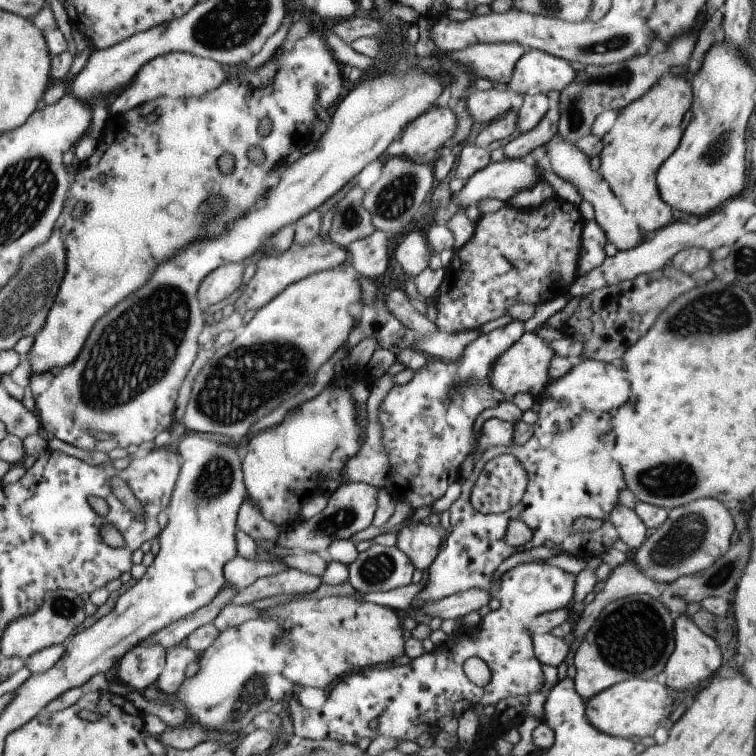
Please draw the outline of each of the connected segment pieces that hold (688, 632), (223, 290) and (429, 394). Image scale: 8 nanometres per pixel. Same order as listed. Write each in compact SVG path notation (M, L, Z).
M680 614L674 622L674 634L675 634L675 647L667 660L664 667L664 684L668 688L674 690L676 686L676 692L688 692L690 686L692 688L698 688L702 686L704 682L710 680L712 674L718 672L718 668L722 666L722 654L720 654L720 645L714 638L706 636L696 624L692 616L686 614Z
M228 263L210 272L198 286L198 302L206 308L236 292L244 278L245 263Z
M514 321L497 328L488 334L481 333L476 340L472 340L462 356L456 362L427 363L414 370L414 378L406 384L394 385L382 400L378 408L378 422L380 422L380 440L384 442L384 450L388 454L388 478L384 486L396 502L406 502L414 511L423 506L432 506L441 496L444 496L450 484L459 480L462 462L478 448L478 438L474 432L474 423L478 415L488 408L494 408L502 402L513 402L514 396L500 394L490 386L490 372L494 362L502 356L526 332L523 321Z

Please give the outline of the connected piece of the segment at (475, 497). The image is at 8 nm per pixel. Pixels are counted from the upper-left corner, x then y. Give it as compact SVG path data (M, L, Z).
M510 453L494 456L471 489L472 508L482 514L500 514L516 506L528 486L528 473Z

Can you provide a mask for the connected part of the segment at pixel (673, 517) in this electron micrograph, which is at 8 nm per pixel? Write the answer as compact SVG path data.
M702 498L688 504L669 509L666 522L659 526L650 537L637 548L635 553L635 563L641 574L654 582L658 580L678 580L680 576L692 576L708 570L714 563L728 552L732 546L732 534L734 534L735 524L728 507L720 500L714 498Z

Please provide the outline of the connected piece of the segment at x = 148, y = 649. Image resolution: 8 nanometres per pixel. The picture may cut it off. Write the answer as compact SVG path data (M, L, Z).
M160 644L154 646L134 646L120 658L120 667L118 671L119 680L127 685L129 690L138 690L151 693L155 682L160 678L160 674L166 668L167 649Z

